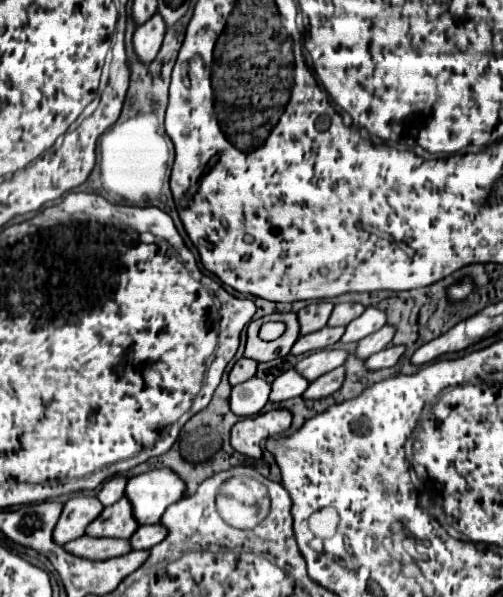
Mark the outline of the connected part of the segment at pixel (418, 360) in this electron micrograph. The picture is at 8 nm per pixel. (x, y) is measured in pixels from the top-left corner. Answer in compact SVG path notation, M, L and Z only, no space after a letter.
M458 323L456 327L452 327L444 335L436 337L436 339L424 343L420 349L416 349L410 363L418 367L418 365L430 363L430 361L434 361L434 359L438 359L442 355L464 351L468 345L470 345L470 339L466 339L466 335L464 335L464 323Z

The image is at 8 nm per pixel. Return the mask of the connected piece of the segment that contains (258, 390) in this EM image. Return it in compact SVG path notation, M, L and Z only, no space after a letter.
M250 379L248 383L236 385L230 397L230 409L238 417L252 417L268 403L270 385L262 379Z

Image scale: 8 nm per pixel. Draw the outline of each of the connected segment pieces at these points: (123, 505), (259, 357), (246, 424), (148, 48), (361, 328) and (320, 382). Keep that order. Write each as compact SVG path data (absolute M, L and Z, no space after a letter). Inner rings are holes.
M120 499L118 503L104 507L104 513L98 515L86 527L86 535L128 539L136 529L138 529L138 523L132 517L132 509L130 509L128 499Z
M272 313L272 315L266 315L262 319L256 319L248 325L248 343L246 343L244 355L248 359L254 359L256 363L266 363L272 359L286 357L290 347L294 345L294 341L300 335L298 331L300 331L300 325L296 319L296 313ZM268 321L282 321L286 325L286 331L274 341L264 341L258 337L260 327Z
M272 409L268 413L256 415L254 419L240 419L232 427L230 443L232 447L252 459L262 457L262 443L272 435L284 433L292 423L292 413L286 409Z
M158 13L152 19L148 19L144 25L136 27L134 37L132 37L132 45L134 45L136 57L142 65L150 65L152 59L156 57L156 53L162 45L164 31L166 31L166 25Z
M368 307L360 317L356 317L348 327L346 333L342 335L342 343L356 343L360 339L364 339L366 335L378 331L380 327L386 325L386 313L380 309L372 309Z
M344 367L328 371L310 383L310 387L304 391L304 399L324 399L334 391L338 391L342 381L344 381Z

